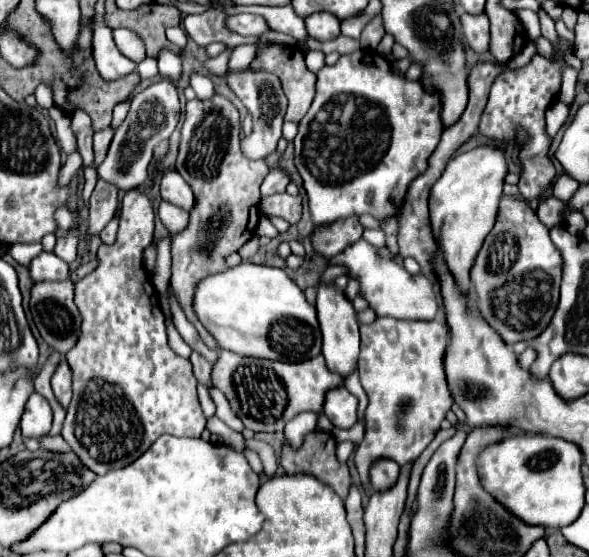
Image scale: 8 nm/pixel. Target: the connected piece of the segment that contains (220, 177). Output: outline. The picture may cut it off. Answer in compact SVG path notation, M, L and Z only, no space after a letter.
M213 94L207 100L195 98L187 102L187 116L181 128L179 158L175 168L191 184L195 194L195 206L191 208L187 228L179 234L173 234L171 238L171 286L187 318L195 326L203 342L213 350L217 350L219 346L198 320L193 310L193 294L199 280L227 270L225 258L237 252L249 238L253 238L259 222L259 188L269 174L267 162L245 158L239 142L241 116L229 98Z

